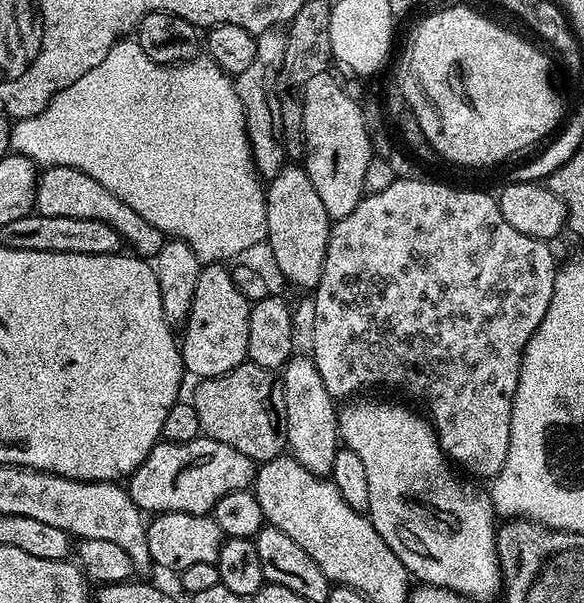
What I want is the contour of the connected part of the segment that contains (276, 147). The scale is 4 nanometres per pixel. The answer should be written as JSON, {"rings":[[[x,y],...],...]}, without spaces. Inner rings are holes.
{"rings":[[[272,28],[256,37],[257,56],[245,72],[234,75],[235,91],[243,105],[243,115],[247,125],[247,139],[251,145],[251,159],[255,162],[255,170],[260,179],[269,180],[277,176],[277,172],[285,164],[285,147],[283,145],[283,126],[280,115],[273,105],[271,81],[280,77],[285,64],[285,48],[287,35],[282,29]]]}

